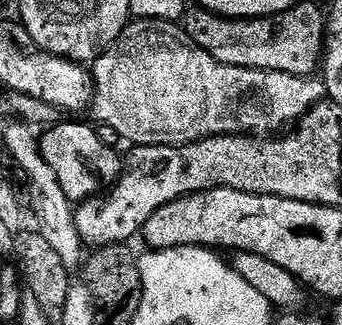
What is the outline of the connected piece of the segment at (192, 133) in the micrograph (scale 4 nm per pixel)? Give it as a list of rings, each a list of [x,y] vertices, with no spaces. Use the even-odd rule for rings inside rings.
[[[136,19],[129,23],[113,45],[97,56],[90,69],[90,81],[94,86],[90,112],[97,117],[95,120],[114,127],[121,142],[132,141],[133,146],[188,145],[207,137],[229,135],[276,135],[295,126],[306,111],[305,78],[218,63],[172,19]]]

